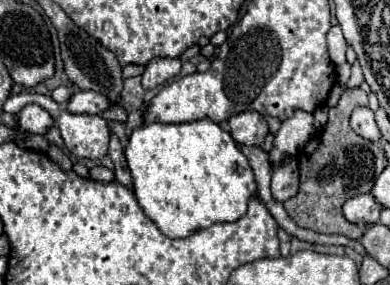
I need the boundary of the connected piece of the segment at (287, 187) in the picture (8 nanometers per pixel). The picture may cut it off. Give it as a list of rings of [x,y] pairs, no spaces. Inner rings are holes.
[[[291,157],[287,163],[279,165],[277,169],[273,169],[273,177],[271,177],[271,193],[277,201],[287,201],[291,199],[297,189],[299,189],[299,163],[297,157]]]

